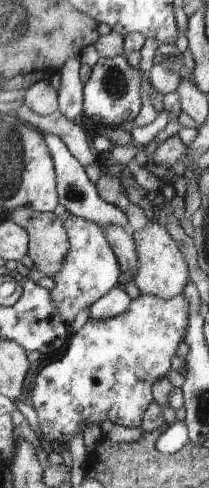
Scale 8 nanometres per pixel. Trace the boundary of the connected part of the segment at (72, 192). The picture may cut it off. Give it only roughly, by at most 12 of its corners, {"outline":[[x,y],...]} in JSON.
{"outline":[[44,134],[56,167],[57,193],[71,215],[134,230],[105,203],[64,141]]}

